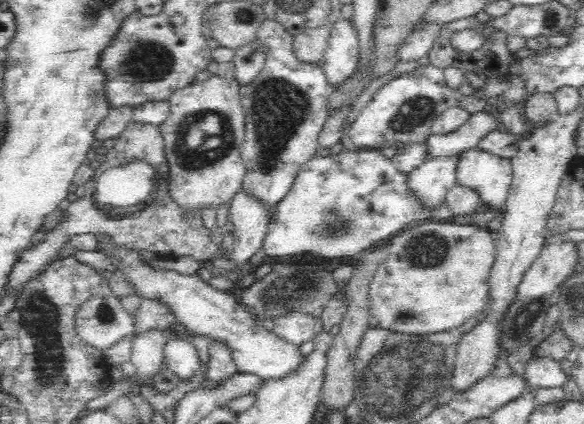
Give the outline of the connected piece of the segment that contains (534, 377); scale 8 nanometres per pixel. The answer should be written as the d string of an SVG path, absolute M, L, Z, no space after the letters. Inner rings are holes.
M535 354L524 364L524 377L535 388L562 386L568 380L561 368L561 362L550 356L536 356Z

